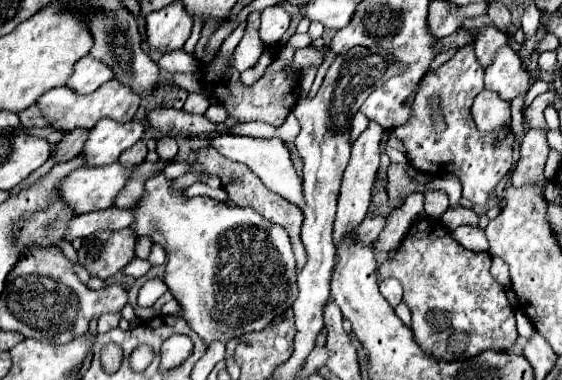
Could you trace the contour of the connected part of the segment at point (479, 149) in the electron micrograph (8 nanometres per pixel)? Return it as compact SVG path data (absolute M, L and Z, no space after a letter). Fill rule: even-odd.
M464 44L446 64L442 64L438 70L422 78L420 92L416 94L416 100L412 104L410 120L394 128L388 136L388 144L400 150L418 172L432 176L438 174L458 176L464 186L464 198L478 206L486 204L488 194L512 168L512 142L514 142L514 134L510 128L502 130L502 136L492 136L492 140L484 140L484 134L478 132L470 108L475 96L483 89L484 68L476 60L474 44ZM430 96L440 96L442 100L442 112L448 120L444 132L430 132L428 124Z

